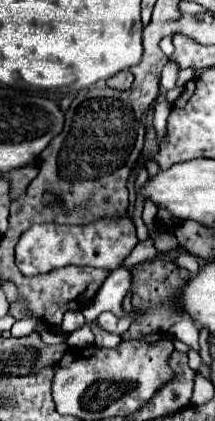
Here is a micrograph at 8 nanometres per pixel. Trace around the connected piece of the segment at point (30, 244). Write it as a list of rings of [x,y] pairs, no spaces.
[[[126,216],[122,220],[98,220],[88,226],[34,224],[20,236],[16,246],[16,264],[24,276],[36,276],[60,266],[90,266],[116,270],[138,244],[135,225]]]

